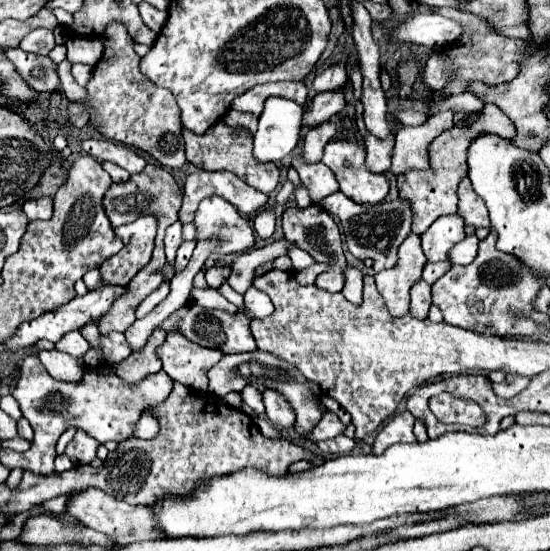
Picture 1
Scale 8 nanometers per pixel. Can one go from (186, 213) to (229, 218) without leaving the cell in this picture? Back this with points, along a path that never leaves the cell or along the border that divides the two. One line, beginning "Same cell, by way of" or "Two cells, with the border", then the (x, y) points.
Two cells, with the border (193, 221), (195, 212), (198, 210), (200, 201), (203, 198), (218, 194), (220, 197), (228, 200)

